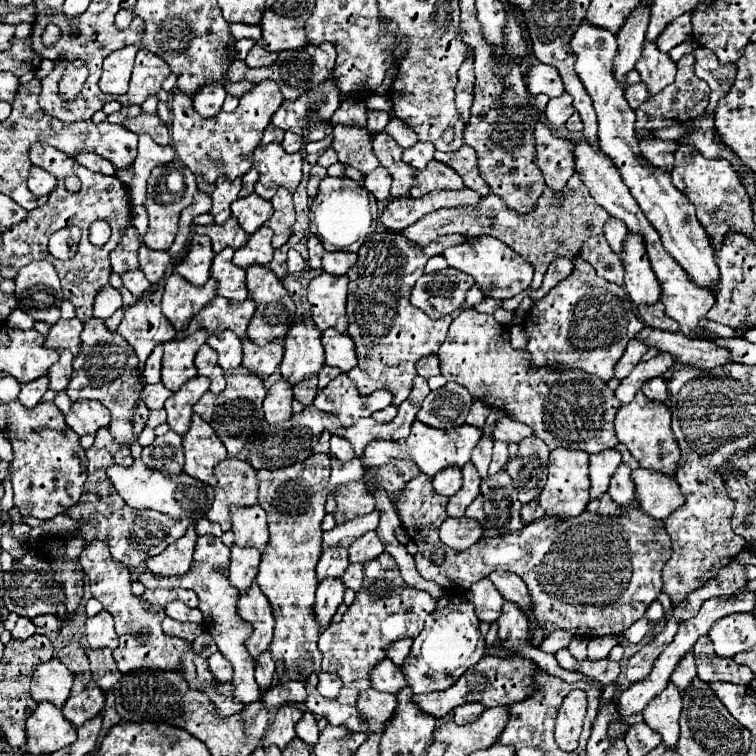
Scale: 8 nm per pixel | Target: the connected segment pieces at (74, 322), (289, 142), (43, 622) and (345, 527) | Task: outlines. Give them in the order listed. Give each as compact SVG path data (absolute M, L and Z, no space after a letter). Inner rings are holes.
M71 318L71 320L57 320L49 334L45 336L45 348L55 348L55 350L61 350L61 348L69 348L75 356L79 354L79 348L81 348L81 330L83 330L83 324L77 320L77 318Z
M285 132L285 140L281 142L281 146L285 148L285 152L301 152L303 150L303 138L293 134L293 132Z
M45 614L45 616L35 616L33 620L31 620L37 628L41 626L41 628L47 628L47 630L59 630L61 626L63 626L63 622L57 618L57 616L53 616L53 614Z
M371 512L367 516L359 516L355 520L349 520L341 526L335 526L329 532L323 532L323 550L333 548L333 546L343 546L347 548L355 538L363 536L369 530L375 530L379 524L379 512Z

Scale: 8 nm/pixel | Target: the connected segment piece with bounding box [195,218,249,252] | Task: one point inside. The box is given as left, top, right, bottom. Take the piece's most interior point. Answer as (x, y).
(229, 233)

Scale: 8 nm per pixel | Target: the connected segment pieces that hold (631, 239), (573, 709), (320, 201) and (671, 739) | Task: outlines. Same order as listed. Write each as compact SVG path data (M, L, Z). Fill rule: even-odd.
M629 232L623 240L625 288L635 304L655 304L659 300L659 282L651 270L643 236Z
M573 690L563 706L559 708L557 726L555 726L555 740L561 750L571 752L577 748L579 736L587 711L587 696L583 690Z
M327 176L319 186L319 196L311 202L311 224L309 230L321 240L325 250L357 252L365 238L371 234L371 200L369 192L359 188L351 178Z
M667 684L667 688L647 704L643 710L645 722L655 728L663 744L675 746L679 740L679 716L681 716L681 694L675 684Z

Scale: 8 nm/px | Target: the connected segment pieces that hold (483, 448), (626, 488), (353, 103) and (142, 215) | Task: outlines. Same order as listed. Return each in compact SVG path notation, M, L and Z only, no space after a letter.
M483 436L479 440L479 444L473 448L473 454L471 454L471 462L477 466L481 478L487 478L487 468L489 468L489 462L491 462L491 452L493 452L493 438L491 436Z
M619 464L619 468L611 476L609 484L609 494L619 506L629 506L635 498L635 484L631 480L631 468L627 464Z
M347 98L341 102L341 106L335 110L333 118L331 118L331 126L335 124L355 124L355 126L365 126L365 112L367 106L363 100L359 98Z
M143 205L136 206L132 209L132 222L137 231L139 232L139 240L143 243L143 236L147 232L148 228L148 214L146 213Z

